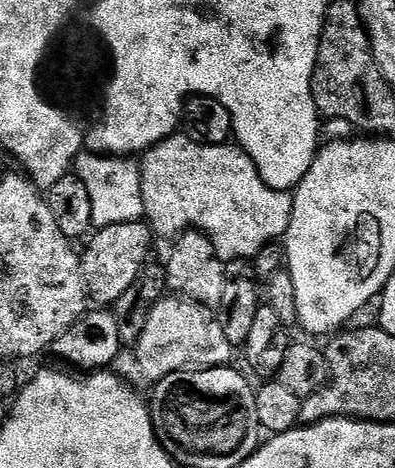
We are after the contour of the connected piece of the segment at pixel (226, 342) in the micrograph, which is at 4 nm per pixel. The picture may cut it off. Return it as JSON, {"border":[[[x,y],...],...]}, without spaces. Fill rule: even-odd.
{"border":[[[162,298],[154,304],[143,324],[145,333],[139,340],[139,347],[149,359],[154,377],[161,378],[173,376],[176,372],[188,373],[190,370],[232,365],[235,345],[228,338],[226,325],[213,317],[214,309],[189,298],[169,299]]]}

